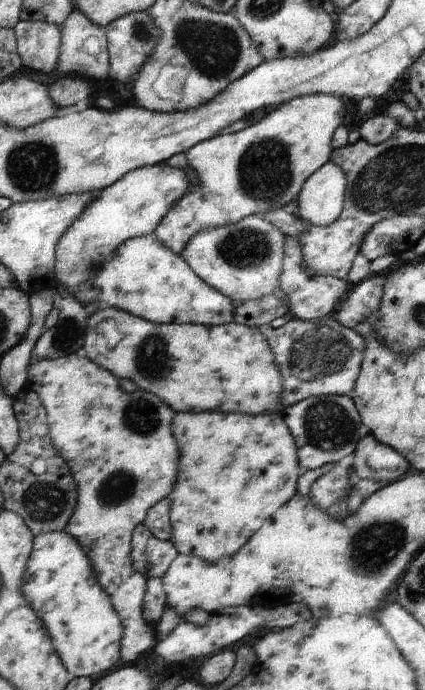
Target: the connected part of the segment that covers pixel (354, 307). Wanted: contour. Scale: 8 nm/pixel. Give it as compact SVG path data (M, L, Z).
M374 274L353 286L341 310L333 314L334 320L351 329L355 329L360 322L366 322L380 308L384 282L386 275Z

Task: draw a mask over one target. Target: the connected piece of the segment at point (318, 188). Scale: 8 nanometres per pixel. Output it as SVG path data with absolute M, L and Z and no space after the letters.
M328 161L302 185L297 196L304 222L323 227L342 214L347 178L345 172Z

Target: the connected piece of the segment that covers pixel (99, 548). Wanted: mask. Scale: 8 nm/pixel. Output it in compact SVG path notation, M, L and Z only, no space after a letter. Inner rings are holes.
M72 353L68 356L60 357L55 360L45 359L40 361L32 361L29 365L27 373L29 377L30 389L38 394L38 400L44 406L47 413L47 426L49 429L49 438L54 449L62 456L62 459L68 464L70 471L72 472L76 487L77 487L77 504L75 507L74 515L70 518L68 525L66 526L65 532L70 534L80 545L90 566L92 566L95 576L97 577L98 583L101 585L103 590L108 594L111 599L114 609L118 612L121 617L123 636L121 641L121 660L126 662L134 662L139 658L148 655L154 645L157 642L156 630L144 621L143 618L143 599L147 588L147 579L134 571L131 564L131 539L133 531L141 524L145 522L147 513L151 507L158 505L158 502L170 497L170 494L174 491L176 480L179 472L179 461L180 452L173 434L173 419L177 412L174 411L170 406L166 405L158 396L153 393L146 393L145 391L134 392L134 394L126 394L118 386L119 379L109 372L107 369L102 369L97 366L94 362L91 362L88 357L79 356L76 353Z

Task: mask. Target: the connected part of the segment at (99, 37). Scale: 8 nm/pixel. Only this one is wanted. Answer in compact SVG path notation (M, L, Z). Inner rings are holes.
M74 10L68 15L64 24L60 25L60 31L62 40L57 64L60 71L68 76L81 76L88 80L104 81L108 76L112 76L105 29L90 22L85 14Z

